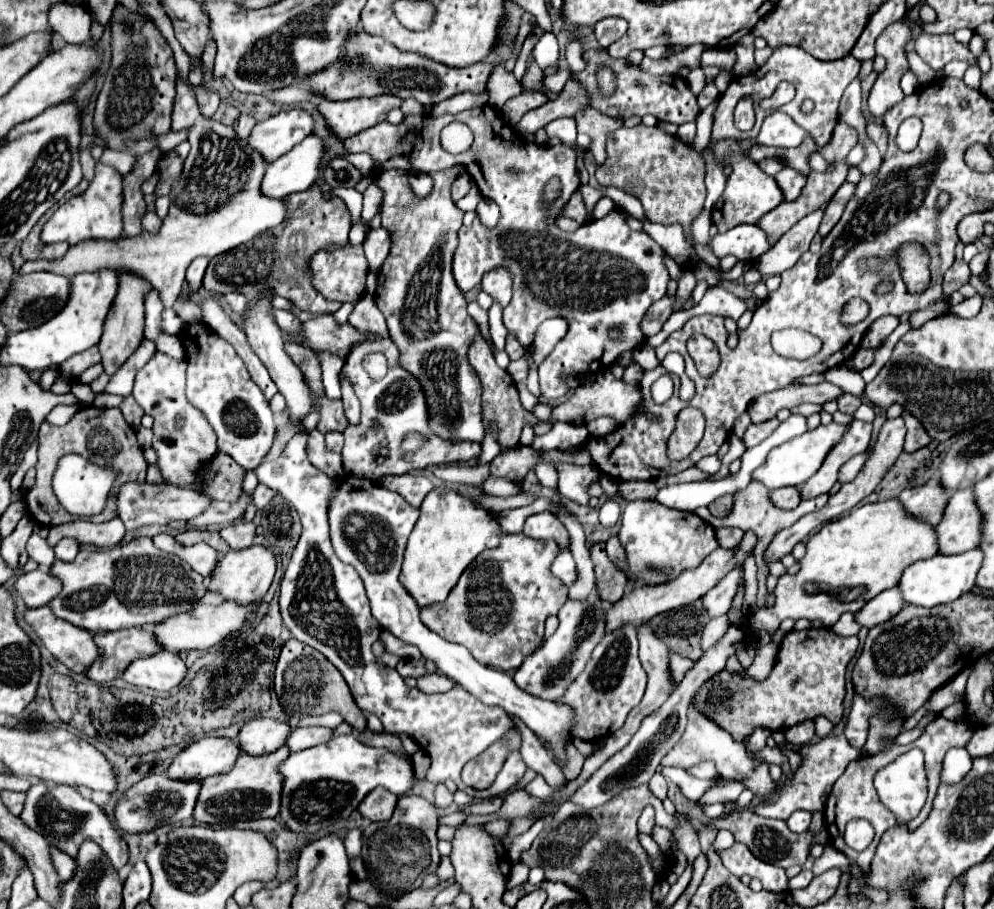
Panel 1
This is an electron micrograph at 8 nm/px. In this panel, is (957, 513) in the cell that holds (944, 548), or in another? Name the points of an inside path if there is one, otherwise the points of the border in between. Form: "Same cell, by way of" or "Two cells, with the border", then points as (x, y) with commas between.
Same cell, by way of (944, 545)

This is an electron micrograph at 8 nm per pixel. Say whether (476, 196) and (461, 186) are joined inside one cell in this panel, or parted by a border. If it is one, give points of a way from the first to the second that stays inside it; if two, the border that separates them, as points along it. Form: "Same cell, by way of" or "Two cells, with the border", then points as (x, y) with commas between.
Two cells, with the border (455, 203), (464, 198), (474, 184)

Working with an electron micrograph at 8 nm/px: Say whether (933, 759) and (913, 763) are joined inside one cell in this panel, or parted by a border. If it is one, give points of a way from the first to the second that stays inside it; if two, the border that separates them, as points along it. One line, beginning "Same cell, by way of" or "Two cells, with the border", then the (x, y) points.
Two cells, with the border (907, 825), (910, 821), (913, 821), (913, 818), (919, 815), (926, 799), (928, 799), (928, 780), (924, 765), (924, 753), (914, 746)

